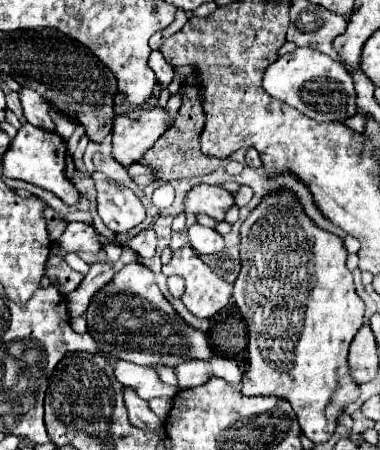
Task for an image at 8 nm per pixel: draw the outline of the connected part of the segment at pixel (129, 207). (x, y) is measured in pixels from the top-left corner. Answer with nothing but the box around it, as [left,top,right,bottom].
[95,180,145,232]

